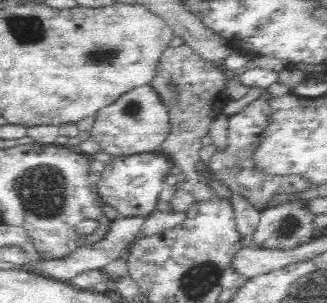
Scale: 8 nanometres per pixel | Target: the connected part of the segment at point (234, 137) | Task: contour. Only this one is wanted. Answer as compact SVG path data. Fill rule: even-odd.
M261 96L249 103L239 113L228 117L228 143L224 151L218 150L207 161L211 177L214 184L228 186L233 193L240 193L259 211L264 211L265 202L269 202L275 194L283 192L303 192L307 190L307 181L303 177L291 176L271 176L261 171L255 171L251 163L251 152L259 144L259 136L265 130L271 116L271 107L267 103L267 96Z

